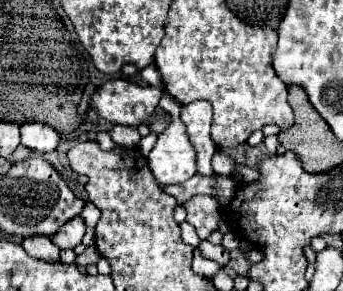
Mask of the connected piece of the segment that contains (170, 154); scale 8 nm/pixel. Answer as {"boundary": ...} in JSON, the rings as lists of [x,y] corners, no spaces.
{"boundary":[[[164,93],[159,105],[171,115],[172,122],[159,134],[147,160],[157,182],[167,186],[185,182],[195,174],[195,150],[180,119],[181,104]]]}

